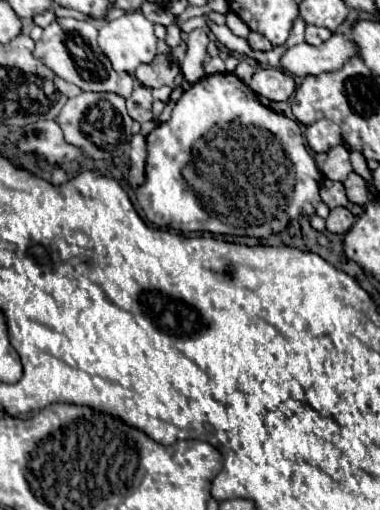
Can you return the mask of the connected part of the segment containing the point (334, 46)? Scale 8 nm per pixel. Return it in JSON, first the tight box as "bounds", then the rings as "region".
{"bounds":[281,33,357,77],"region":[[[333,33],[329,41],[321,43],[319,47],[309,47],[307,43],[289,47],[281,57],[281,67],[297,77],[307,75],[319,75],[325,71],[335,71],[345,63],[345,59],[351,59],[357,55],[357,47],[349,39],[345,39],[339,33]]]}

